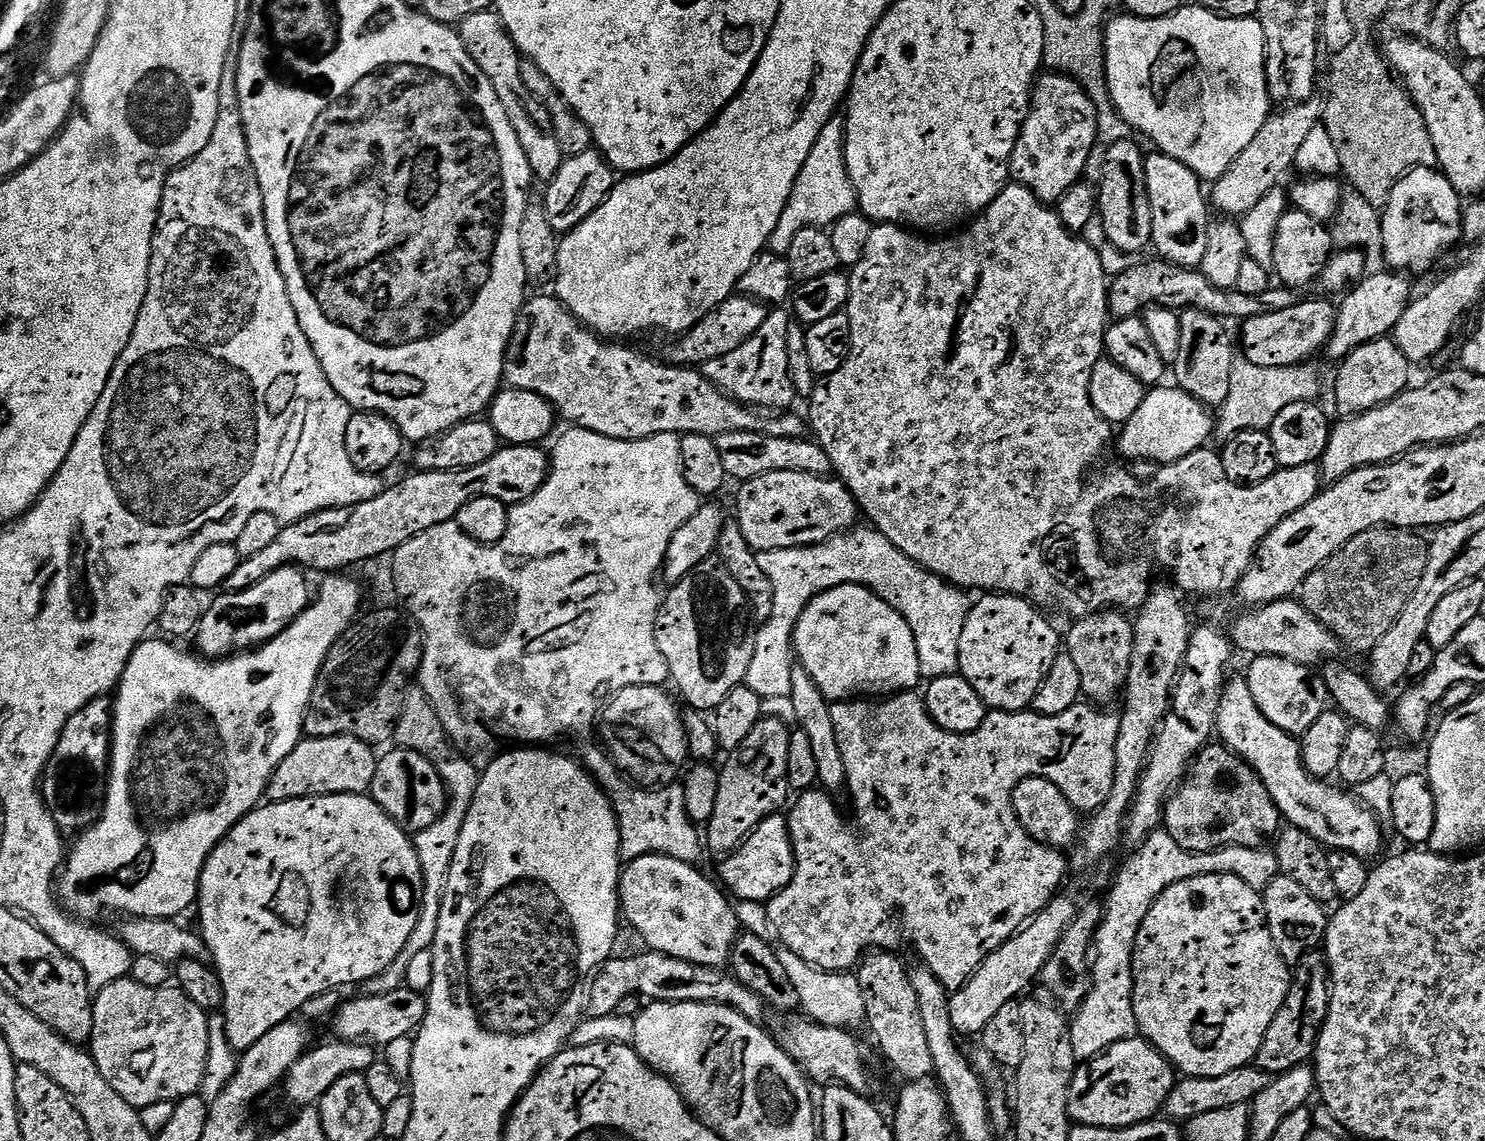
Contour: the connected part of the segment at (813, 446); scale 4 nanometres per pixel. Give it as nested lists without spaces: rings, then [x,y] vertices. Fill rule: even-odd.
[[[731,432],[715,437],[718,454],[726,466],[726,474],[736,482],[758,478],[778,470],[794,470],[802,474],[826,476],[832,472],[832,463],[815,439],[774,438],[765,432]]]

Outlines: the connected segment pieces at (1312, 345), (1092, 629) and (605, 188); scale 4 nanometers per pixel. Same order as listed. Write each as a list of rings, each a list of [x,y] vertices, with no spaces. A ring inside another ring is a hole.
[[[1301,299],[1290,306],[1290,310],[1278,310],[1278,314],[1262,314],[1243,321],[1240,340],[1238,336],[1239,347],[1244,347],[1242,354],[1257,366],[1286,368],[1311,361],[1315,352],[1323,353],[1336,329],[1338,308],[1328,301],[1331,299],[1316,299],[1320,300]]]
[[[1101,610],[1091,616],[1081,616],[1066,632],[1066,655],[1074,658],[1074,667],[1082,677],[1082,696],[1096,706],[1108,706],[1115,696],[1124,692],[1130,662],[1134,658],[1134,634],[1136,629],[1131,619],[1127,620],[1120,610]]]
[[[593,150],[565,158],[558,174],[547,181],[545,188],[548,189],[542,197],[550,226],[558,234],[573,232],[578,225],[586,222],[586,218],[590,218],[590,214],[594,214],[594,210],[598,210],[598,206],[602,206],[602,202],[612,193],[617,183],[617,173],[608,165],[601,152]]]

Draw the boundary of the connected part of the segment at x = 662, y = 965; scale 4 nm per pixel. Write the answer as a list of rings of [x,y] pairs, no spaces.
[[[644,950],[641,956],[628,956],[625,960],[613,958],[605,962],[593,975],[586,988],[586,1012],[594,1018],[606,1018],[617,1011],[627,996],[645,996],[645,1001],[657,1004],[726,1004],[752,1024],[763,1025],[766,1005],[754,990],[742,986],[731,971],[724,968],[698,966],[694,962],[682,962],[682,958],[670,958],[661,952]]]

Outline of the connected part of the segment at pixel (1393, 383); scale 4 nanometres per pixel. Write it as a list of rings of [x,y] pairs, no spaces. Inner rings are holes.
[[[1391,338],[1358,346],[1358,350],[1339,361],[1337,368],[1340,369],[1336,372],[1336,408],[1344,418],[1380,408],[1409,387],[1409,362]]]

